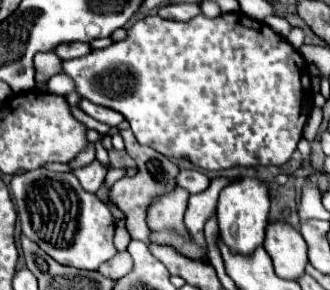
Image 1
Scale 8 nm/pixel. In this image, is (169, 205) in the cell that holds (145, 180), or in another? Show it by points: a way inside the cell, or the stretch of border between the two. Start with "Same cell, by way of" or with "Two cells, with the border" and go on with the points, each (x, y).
Two cells, with the border (152, 231), (147, 225), (146, 220), (149, 205), (158, 196), (165, 196), (177, 186)

